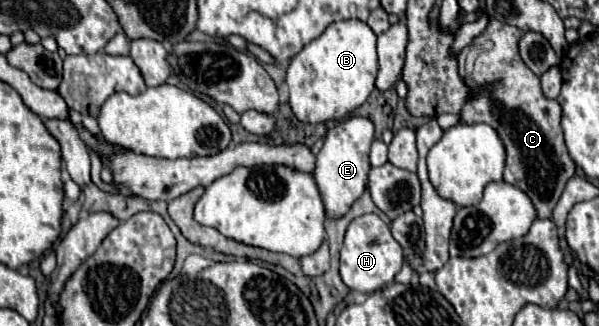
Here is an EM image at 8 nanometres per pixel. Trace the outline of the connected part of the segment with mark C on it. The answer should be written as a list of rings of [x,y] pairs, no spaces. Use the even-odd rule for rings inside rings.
[[[491,19],[489,27],[461,49],[459,57],[475,57],[467,59],[469,63],[461,69],[465,83],[475,87],[475,95],[461,111],[461,123],[487,123],[497,129],[497,133],[501,133],[507,149],[503,179],[527,193],[537,211],[537,219],[551,219],[553,209],[567,181],[575,175],[577,165],[569,157],[563,141],[561,105],[543,95],[539,77],[517,55],[517,43],[521,35],[523,31],[517,27]],[[487,83],[493,83],[491,95],[483,95],[479,91],[479,87]]]

